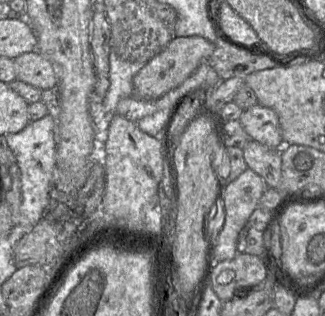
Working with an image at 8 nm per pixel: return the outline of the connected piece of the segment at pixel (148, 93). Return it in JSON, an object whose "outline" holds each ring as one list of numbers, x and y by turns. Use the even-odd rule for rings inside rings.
{"outline":[[200,36,175,37,156,56,150,59,133,77,133,95,153,100,181,85,203,62,207,62,215,44]]}

